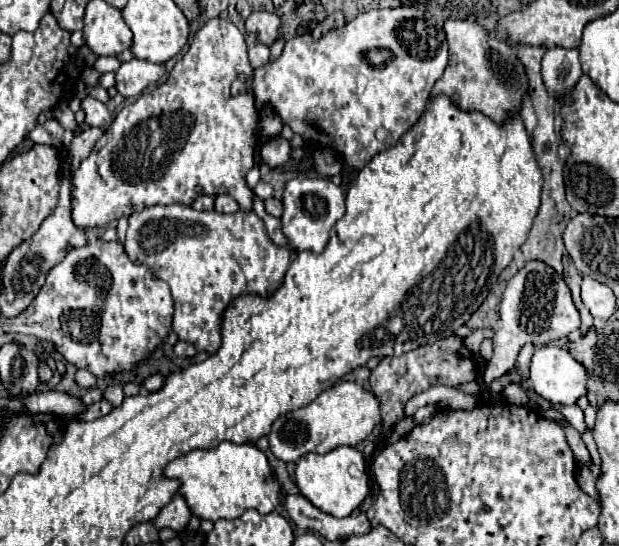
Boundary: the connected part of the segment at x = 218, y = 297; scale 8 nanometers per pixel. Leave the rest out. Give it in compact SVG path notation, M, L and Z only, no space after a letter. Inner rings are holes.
M167 204L167 206L151 206L141 212L133 212L129 216L125 252L135 264L145 264L151 274L169 284L171 296L175 302L171 328L179 340L189 342L197 348L197 352L213 354L221 346L221 316L225 308L241 294L259 294L269 296L279 286L289 268L289 250L275 246L263 222L255 212L235 212L235 214L219 214L219 212L197 212L185 204Z

